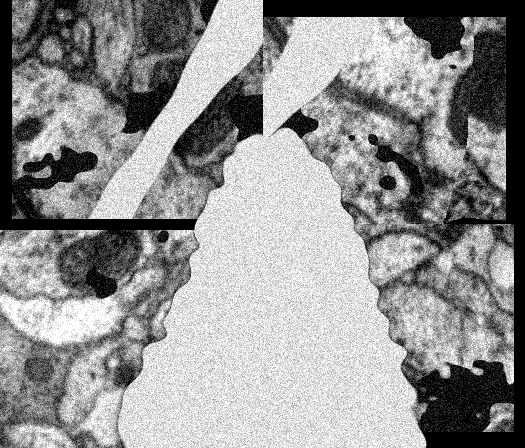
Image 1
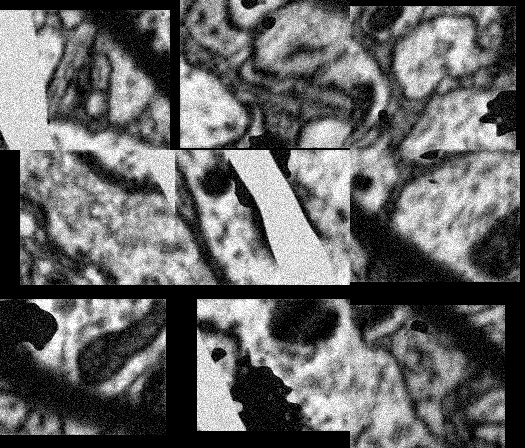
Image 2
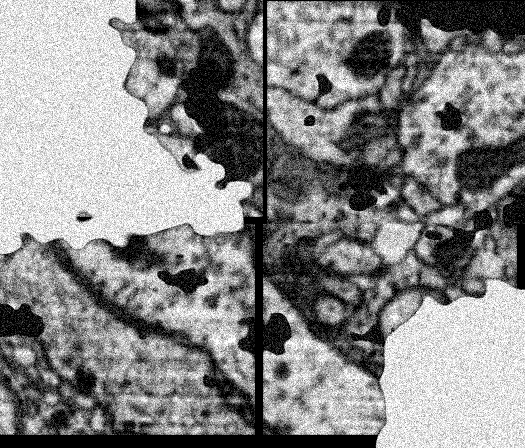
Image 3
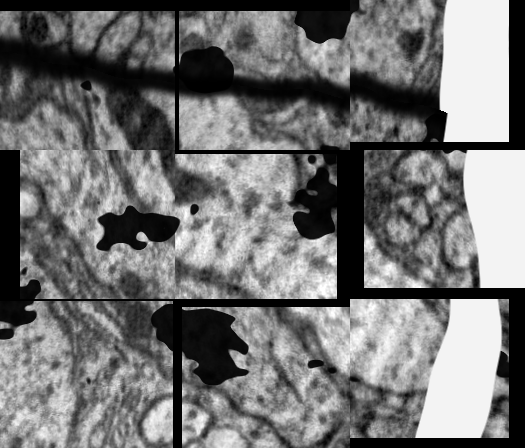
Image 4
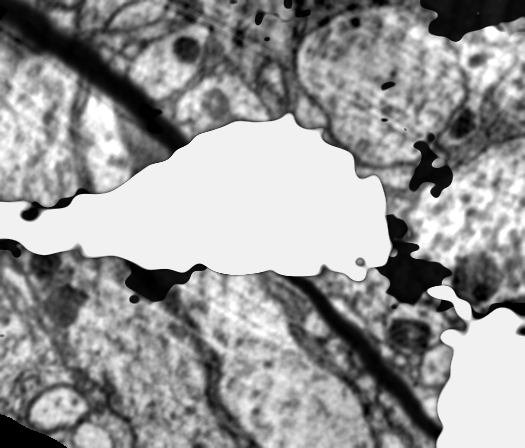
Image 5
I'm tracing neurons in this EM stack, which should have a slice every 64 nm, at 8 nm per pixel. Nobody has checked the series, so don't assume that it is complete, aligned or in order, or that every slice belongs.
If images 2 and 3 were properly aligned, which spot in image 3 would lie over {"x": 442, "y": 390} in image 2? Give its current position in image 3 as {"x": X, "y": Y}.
{"x": 282, "y": 238}

